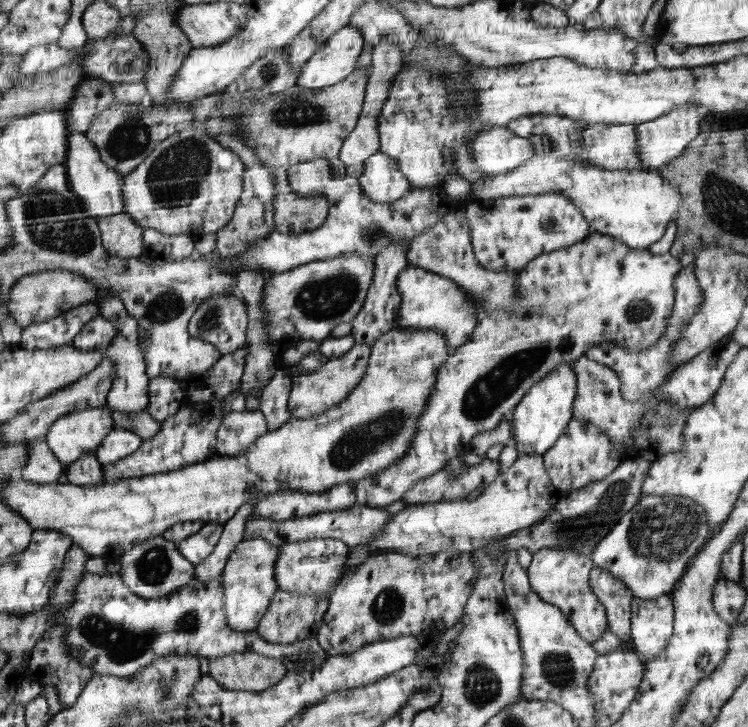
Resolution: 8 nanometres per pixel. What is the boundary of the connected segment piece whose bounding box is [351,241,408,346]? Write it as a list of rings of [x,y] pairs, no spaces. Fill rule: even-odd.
[[[400,241],[385,246],[380,254],[375,257],[376,269],[373,284],[370,285],[368,298],[365,305],[351,322],[351,335],[358,344],[369,344],[372,346],[383,334],[386,334],[392,327],[396,326],[396,320],[400,309],[400,292],[398,292],[397,278],[408,266],[407,253]]]

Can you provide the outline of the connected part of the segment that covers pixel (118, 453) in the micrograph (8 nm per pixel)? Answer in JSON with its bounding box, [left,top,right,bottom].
[96,427,143,467]

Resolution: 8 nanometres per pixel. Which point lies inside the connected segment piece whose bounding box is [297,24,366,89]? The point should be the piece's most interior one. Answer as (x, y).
(339, 56)

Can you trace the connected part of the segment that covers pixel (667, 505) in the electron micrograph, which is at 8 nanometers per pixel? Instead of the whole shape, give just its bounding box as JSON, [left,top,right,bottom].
[590,495,712,599]

